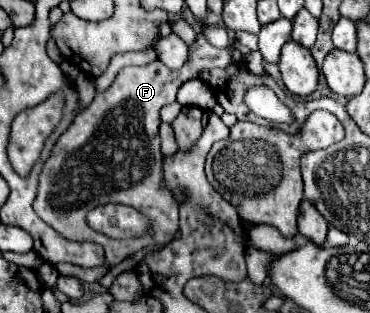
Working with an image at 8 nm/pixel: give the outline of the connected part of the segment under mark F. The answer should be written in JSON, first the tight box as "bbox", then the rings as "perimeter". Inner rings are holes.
{"bbox":[33,36,237,266],"perimeter":[[[197,36],[195,46],[189,48],[189,62],[175,72],[169,72],[159,60],[147,66],[127,66],[123,68],[113,84],[105,90],[99,92],[95,96],[95,100],[81,112],[77,114],[77,118],[73,120],[73,124],[69,126],[69,130],[59,138],[57,146],[53,148],[49,160],[45,162],[41,176],[39,176],[39,192],[37,198],[33,202],[35,212],[51,226],[55,228],[61,236],[69,236],[71,240],[89,240],[89,242],[97,242],[103,246],[105,256],[107,256],[107,264],[115,266],[119,262],[123,262],[127,256],[143,250],[145,246],[151,244],[161,244],[167,246],[179,232],[179,220],[175,214],[175,198],[171,192],[161,188],[161,162],[163,162],[163,154],[161,154],[161,138],[159,138],[159,110],[165,104],[175,102],[175,94],[179,90],[179,86],[191,78],[197,78],[197,74],[201,70],[211,70],[211,68],[227,68],[237,64],[233,58],[235,48],[213,48],[211,44],[207,44],[207,40],[203,40],[203,36]],[[109,202],[119,202],[125,206],[131,206],[135,210],[139,210],[141,214],[149,216],[153,222],[153,230],[149,236],[145,238],[135,238],[135,240],[111,240],[107,236],[89,236],[91,230],[85,224],[85,214],[89,210],[93,210],[99,204],[109,204]],[[169,218],[169,228],[161,228],[161,222],[167,222]]]}

